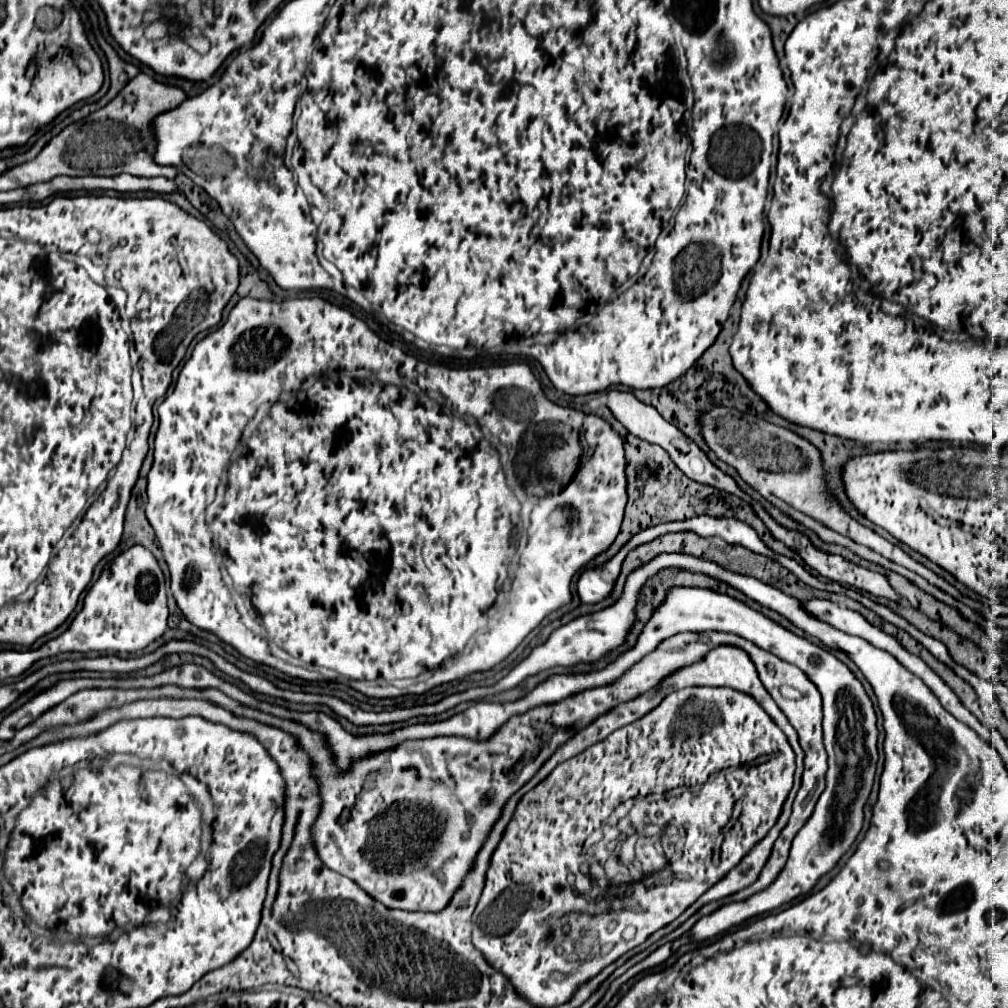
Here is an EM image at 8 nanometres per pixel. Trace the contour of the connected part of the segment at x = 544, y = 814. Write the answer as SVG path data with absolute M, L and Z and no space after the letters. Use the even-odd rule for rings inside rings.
M688 687L688 689L682 689L682 691L676 691L676 693L668 695L652 713L644 715L640 721L634 721L632 725L614 731L608 739L604 739L604 741L592 745L590 749L586 749L584 753L580 753L580 755L576 755L576 757L572 757L572 759L560 763L560 765L544 779L544 783L540 783L536 789L532 789L530 793L524 795L524 799L522 799L522 801L518 803L518 807L516 807L514 819L510 821L510 825L508 825L508 829L506 829L506 833L504 833L504 837L502 837L502 841L500 841L500 845L498 845L498 849L496 849L496 855L492 855L492 867L490 867L490 875L488 875L488 881L486 881L486 887L484 887L484 897L482 897L484 901L480 901L480 905L478 905L478 909L476 909L474 917L472 917L472 923L474 923L474 945L476 945L476 949L480 949L480 951L484 953L484 957L488 959L488 963L490 963L494 969L500 969L500 973L508 975L508 979L512 981L512 985L516 985L516 991L522 993L524 997L528 997L528 1001L532 1001L532 1005L562 1005L564 1001L568 1001L568 997L572 997L572 993L578 989L578 985L582 985L584 981L588 981L588 977L594 977L596 973L600 973L600 969L604 969L606 965L614 963L614 961L616 961L618 957L622 957L626 951L630 951L632 947L644 943L644 941L648 939L648 935L652 935L652 933L658 931L660 927L664 927L664 925L668 925L670 921L674 921L674 919L676 919L682 911L686 911L688 905L692 905L704 891L708 891L708 889L710 889L714 883L718 883L732 867L736 867L736 863L740 863L740 859L742 859L760 839L764 839L764 835L766 835L766 833L772 829L772 825L776 823L776 819L778 819L778 815L780 815L780 809L782 809L782 803L784 803L784 799L788 797L788 791L792 789L794 767L796 767L796 765L794 765L794 751L792 751L792 747L788 745L788 739L784 737L784 733L780 731L780 727L778 727L776 723L772 723L770 717L760 709L760 705L756 705L756 701L754 701L752 697L748 697L746 693L738 693L738 691L734 691L734 689L724 689L724 687ZM622 803L624 803L624 805L634 805L628 813L628 816L629 814L635 814L638 809L641 809L641 812L637 813L643 814L647 811L647 807L654 805L654 811L656 811L656 819L652 819L654 825L660 825L660 827L668 827L668 825L682 827L684 833L686 833L686 835L684 835L686 841L684 841L684 847L682 847L682 851L680 851L680 857L678 857L676 861L668 861L662 869L658 869L658 871L646 875L642 881L634 881L634 883L636 883L636 897L632 897L632 901L624 901L624 893L616 893L616 897L612 897L612 909L608 909L608 907L604 909L602 905L606 905L606 903L604 903L602 899L598 899L598 907L596 907L596 909L590 909L588 913L566 913L566 915L574 915L576 919L566 919L566 915L552 917L552 905L554 905L552 899L558 901L558 897L560 897L560 885L558 885L558 887L550 885L550 883L554 881L554 879L552 879L552 877L554 877L554 875L552 875L554 869L558 871L558 877L560 877L558 881L564 881L564 879L568 881L568 879L570 879L570 883L574 885L574 889L580 891L580 893L568 893L568 903L572 905L570 909L574 909L574 911L582 911L584 907L588 909L588 897L590 897L590 901L594 899L594 895L588 895L588 891L594 891L594 889L596 889L598 881L602 879L602 873L600 873L596 867L592 867L590 873L582 873L582 877L576 875L576 873L580 871L578 867L580 867L580 863L582 863L584 843L592 834L592 831L594 829L597 830L598 827L602 827L602 823L604 823ZM736 803L740 803L740 813L738 813L738 819L732 821L730 818ZM729 820L732 821L732 823L730 823L730 831L724 833L722 843L716 841L716 845L718 845L718 851L716 851L716 845L714 845L715 840L719 834L722 833ZM580 915L590 915L590 919L596 917L596 923L598 923L596 939L588 937L588 931L586 931L588 927L586 927L586 923L582 925L582 921L578 919ZM622 923L626 925L626 931L628 931L628 929L634 931L632 937L626 939L626 943L620 943L620 941L622 941L622 939L620 939Z

